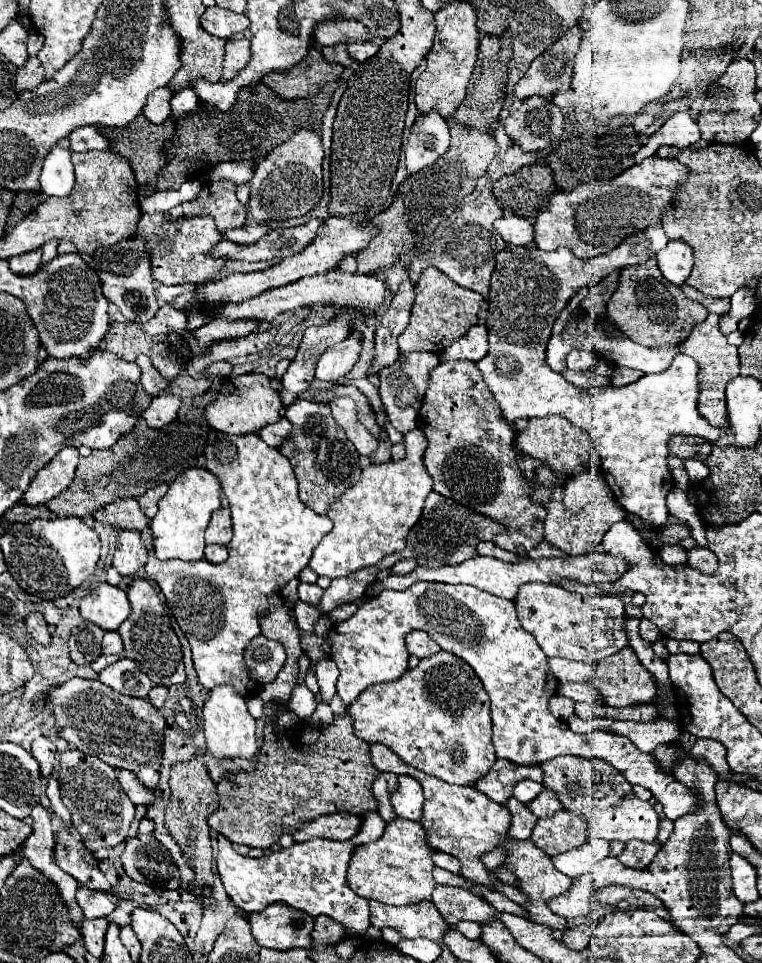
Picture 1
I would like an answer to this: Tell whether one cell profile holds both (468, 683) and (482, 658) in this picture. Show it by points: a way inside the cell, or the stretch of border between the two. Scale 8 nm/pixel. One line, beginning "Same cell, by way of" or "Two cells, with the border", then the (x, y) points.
Two cells, with the border (441, 650), (453, 653), (456, 657), (462, 659), (463, 662), (472, 667), (474, 673), (480, 678), (491, 703), (492, 733)

